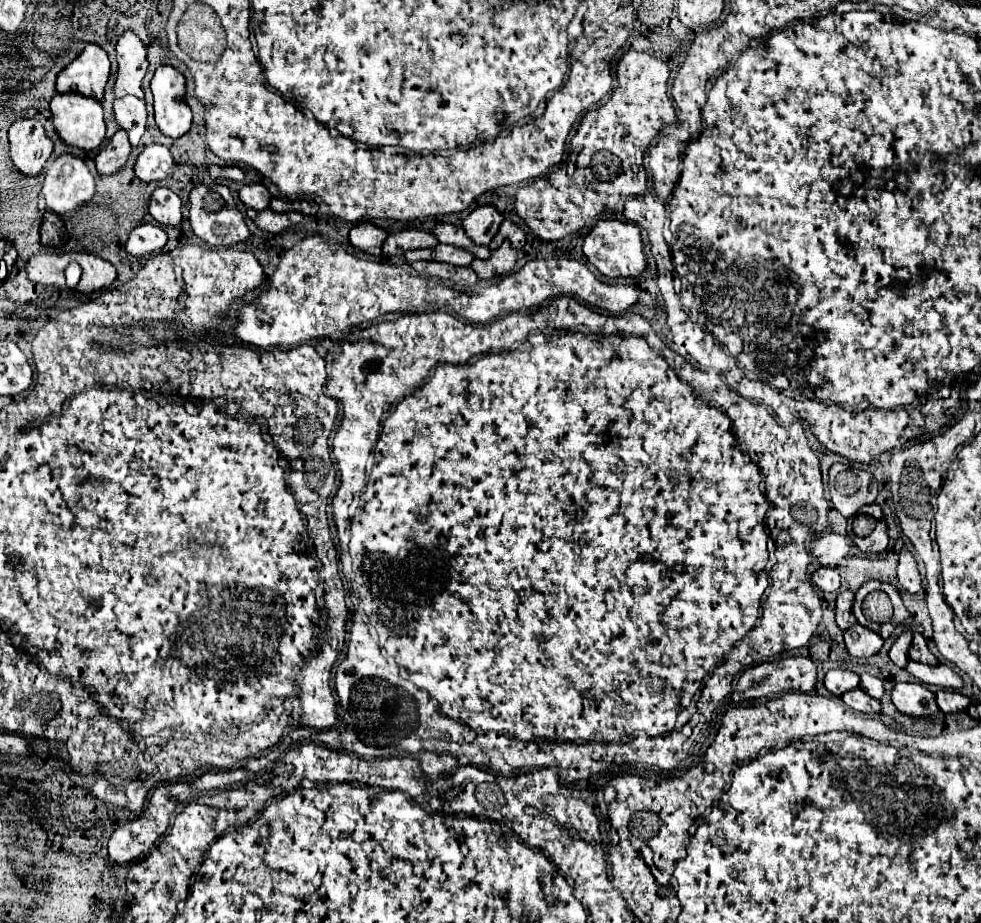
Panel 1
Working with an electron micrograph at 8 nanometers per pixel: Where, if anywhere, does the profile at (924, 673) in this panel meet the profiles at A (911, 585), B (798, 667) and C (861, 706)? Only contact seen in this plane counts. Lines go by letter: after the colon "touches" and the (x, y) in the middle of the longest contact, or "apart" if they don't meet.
A: apart
B: apart
C: apart

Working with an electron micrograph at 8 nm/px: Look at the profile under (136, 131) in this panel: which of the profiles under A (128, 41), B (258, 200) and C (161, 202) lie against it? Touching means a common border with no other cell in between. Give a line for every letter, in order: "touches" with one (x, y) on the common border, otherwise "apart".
A: touches (131, 95)
B: apart
C: apart

